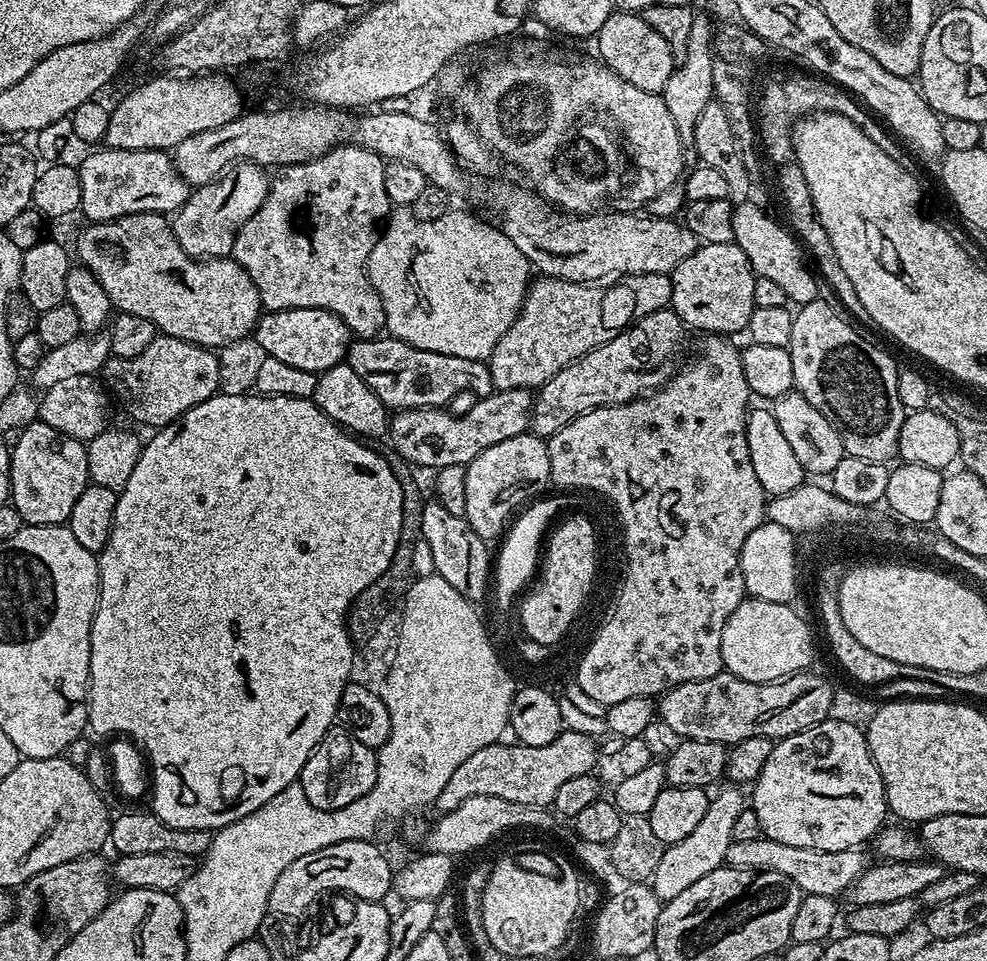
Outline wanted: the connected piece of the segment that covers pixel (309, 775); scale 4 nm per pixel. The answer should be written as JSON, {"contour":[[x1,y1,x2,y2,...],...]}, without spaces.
{"contour":[[332,730,310,754,306,766,302,766,298,782,302,790,306,790,306,798,310,798,310,802,314,802,316,809,323,814,350,806,350,802,362,798,362,794,366,794,375,781,376,752,362,746,362,742,348,732]]}

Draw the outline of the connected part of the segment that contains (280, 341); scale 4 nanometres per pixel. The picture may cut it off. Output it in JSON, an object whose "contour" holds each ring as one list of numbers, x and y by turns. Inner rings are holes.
{"contour":[[295,308,294,310,265,311,254,329,254,339,268,356,286,362,295,369,317,374,345,363,348,345,354,337,346,322,330,310,317,308]]}

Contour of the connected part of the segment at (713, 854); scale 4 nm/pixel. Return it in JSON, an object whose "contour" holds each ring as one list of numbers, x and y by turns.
{"contour":[[721,787,719,789,721,792,709,799,706,815,702,818,702,822,698,822,694,834,682,838,682,842,665,847,662,862,658,862,658,870,654,870,650,881,654,894,662,902,678,898,678,894,682,894,682,890,686,890,689,886,694,886,698,878,706,878,706,874,710,874,724,864,724,855,733,841,734,822,746,807,745,793,743,796,740,793,743,791,739,787,727,787]]}

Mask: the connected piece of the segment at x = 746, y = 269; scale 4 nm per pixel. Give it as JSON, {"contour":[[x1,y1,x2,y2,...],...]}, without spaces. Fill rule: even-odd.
{"contour":[[735,242,730,244,700,244,686,262,682,262,670,274,672,277,672,303,673,312,679,314,681,320,689,329,697,328,700,334,732,334,728,332,743,333,750,322,754,302,754,282,757,275,752,271,746,254,742,254]]}

